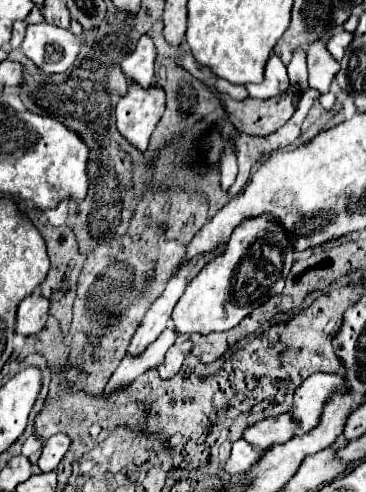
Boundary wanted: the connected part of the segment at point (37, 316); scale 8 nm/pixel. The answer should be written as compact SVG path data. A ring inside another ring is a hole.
M34 291L18 307L16 333L24 337L40 333L46 325L46 319L48 319L48 299L44 299L40 291Z

